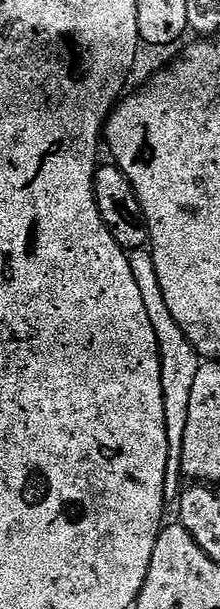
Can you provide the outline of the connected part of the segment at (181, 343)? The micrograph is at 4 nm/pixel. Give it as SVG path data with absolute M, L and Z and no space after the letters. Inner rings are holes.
M136 248L127 252L129 266L133 270L133 279L141 289L141 298L145 301L145 310L149 314L149 322L157 334L157 346L161 358L161 390L165 398L165 430L169 434L169 462L167 463L167 477L165 478L165 502L168 506L174 505L180 498L181 473L181 446L185 436L185 426L189 423L189 398L193 394L193 382L197 379L197 370L201 357L193 350L189 338L177 326L169 305L161 294L161 278L157 278L157 270L153 266L153 258L147 248Z

